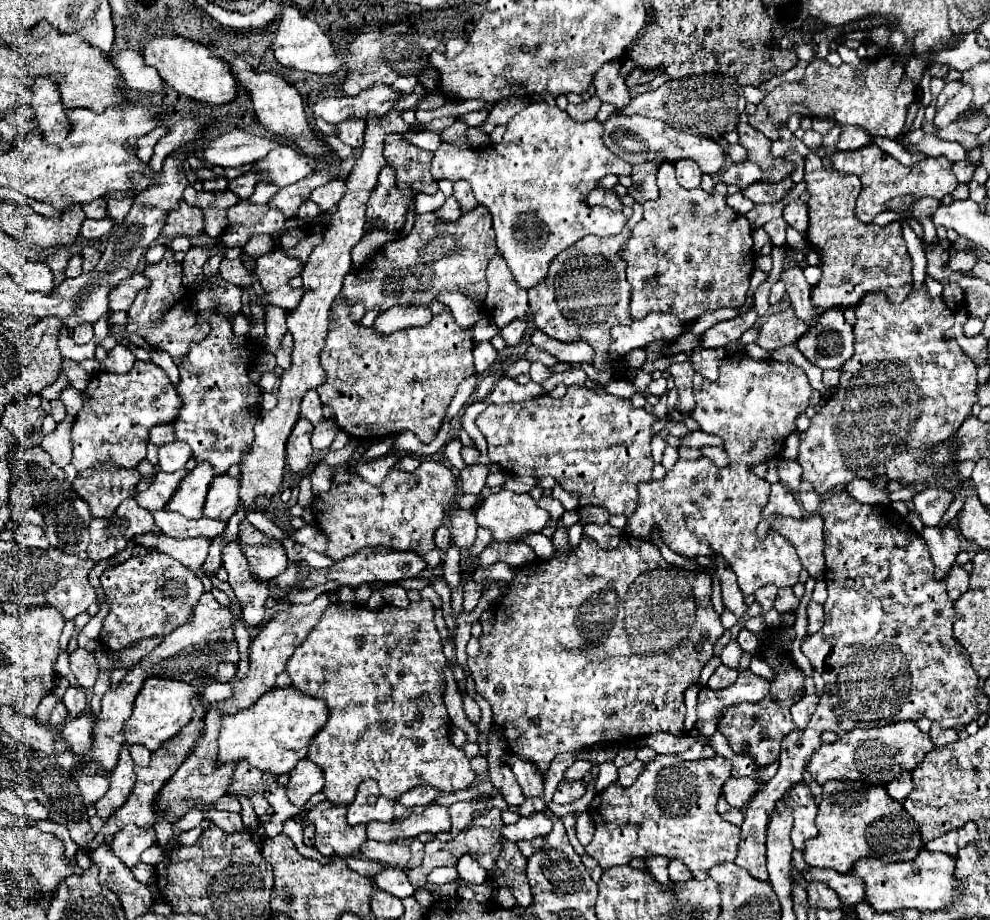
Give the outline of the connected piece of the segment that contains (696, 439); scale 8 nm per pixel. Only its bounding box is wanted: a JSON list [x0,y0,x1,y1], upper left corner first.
[680,431,722,447]

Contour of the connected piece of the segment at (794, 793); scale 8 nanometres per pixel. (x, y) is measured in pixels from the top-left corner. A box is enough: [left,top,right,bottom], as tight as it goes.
[784,783,818,851]

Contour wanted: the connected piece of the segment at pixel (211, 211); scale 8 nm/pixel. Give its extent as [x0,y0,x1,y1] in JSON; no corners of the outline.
[184,187,240,239]

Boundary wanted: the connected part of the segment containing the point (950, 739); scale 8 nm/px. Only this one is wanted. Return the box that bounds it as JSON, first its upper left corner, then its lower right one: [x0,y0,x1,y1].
[928,723,958,747]

